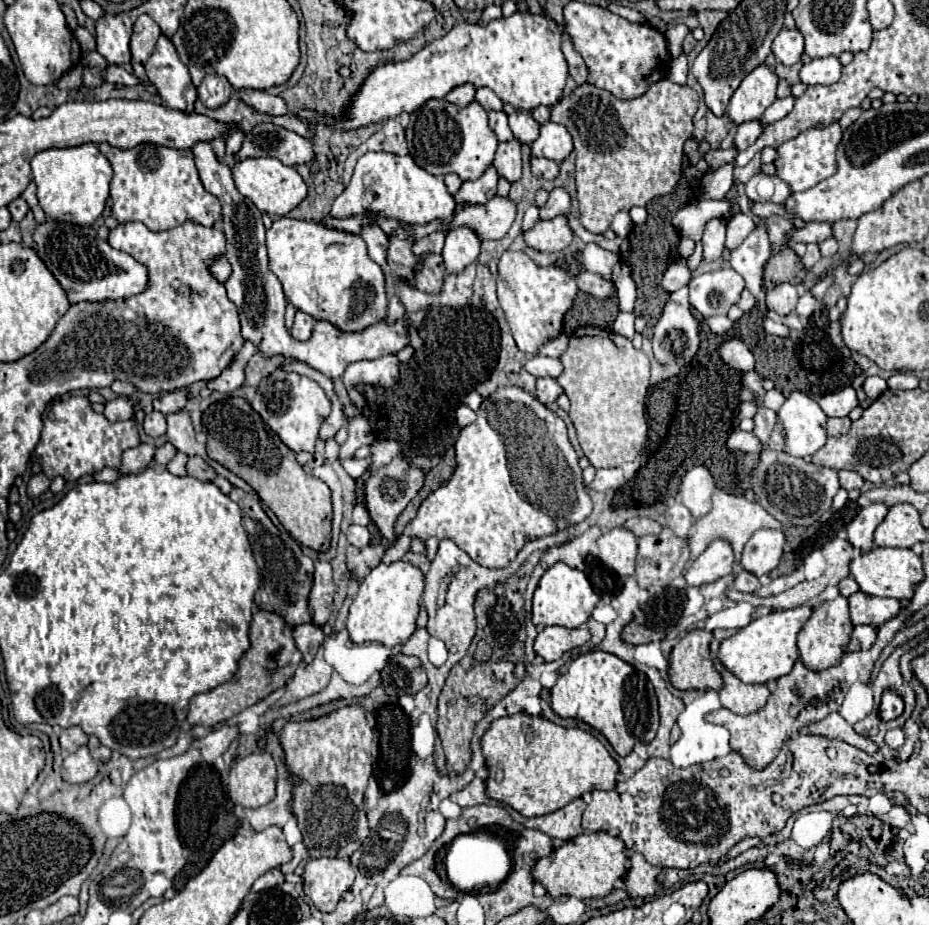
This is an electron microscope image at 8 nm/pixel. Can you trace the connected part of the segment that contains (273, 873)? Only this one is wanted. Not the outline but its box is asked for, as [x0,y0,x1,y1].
[253,869,285,892]

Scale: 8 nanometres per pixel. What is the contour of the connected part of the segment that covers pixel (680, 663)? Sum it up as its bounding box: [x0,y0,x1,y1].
[669,630,723,690]

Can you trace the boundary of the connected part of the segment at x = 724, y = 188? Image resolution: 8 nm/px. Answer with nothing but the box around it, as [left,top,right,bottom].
[701,162,735,200]

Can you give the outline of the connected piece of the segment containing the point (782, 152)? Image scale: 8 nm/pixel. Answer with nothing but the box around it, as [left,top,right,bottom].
[773,122,843,192]

